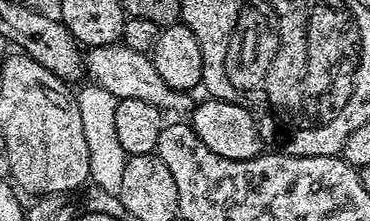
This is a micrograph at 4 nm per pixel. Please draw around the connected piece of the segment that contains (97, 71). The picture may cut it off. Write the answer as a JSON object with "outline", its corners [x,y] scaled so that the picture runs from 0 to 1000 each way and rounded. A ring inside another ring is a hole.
{"outline":[[[308,199],[300,208],[238,213],[227,267],[227,321],[251,348],[243,357],[259,385],[289,398],[289,416],[300,416],[300,434],[311,434],[322,452],[330,443],[397,452],[397,471],[422,480],[438,507],[462,498],[508,511],[519,493],[522,452],[514,452],[519,439],[503,412],[476,407],[449,380],[441,344],[430,344],[430,326],[403,244],[354,235],[354,217]]]}

